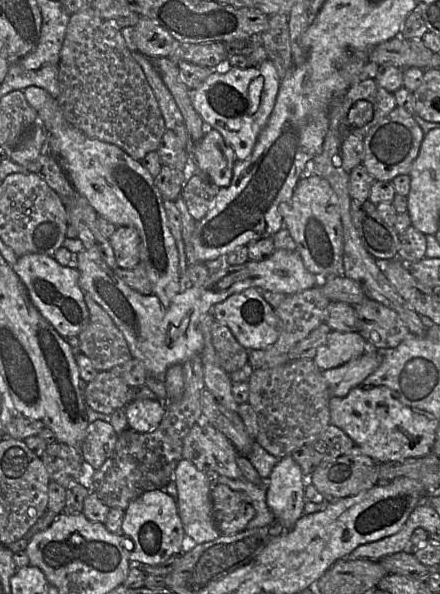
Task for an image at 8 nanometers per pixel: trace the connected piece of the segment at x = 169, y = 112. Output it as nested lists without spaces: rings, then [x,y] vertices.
[[[138,50],[134,51],[132,55],[144,72],[146,80],[154,93],[166,128],[173,130],[176,125],[183,123],[183,117],[172,94],[155,69],[152,60],[142,55]]]

